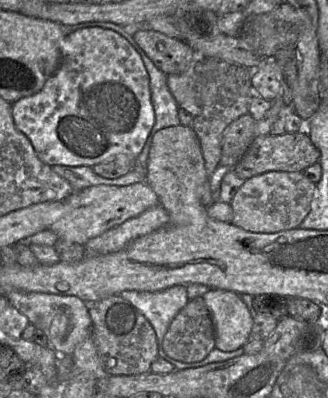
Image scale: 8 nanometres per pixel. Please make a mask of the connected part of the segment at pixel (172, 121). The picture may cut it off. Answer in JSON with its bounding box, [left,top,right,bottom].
[86,22,179,136]

